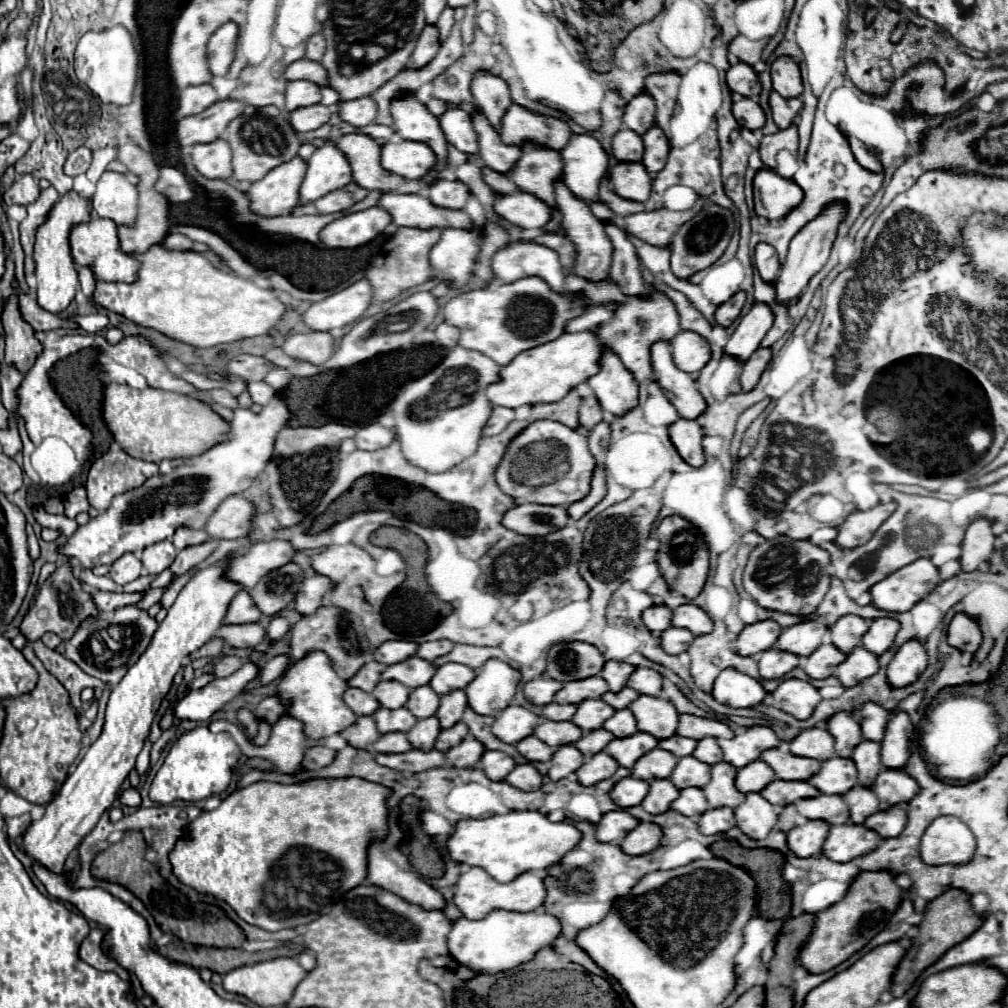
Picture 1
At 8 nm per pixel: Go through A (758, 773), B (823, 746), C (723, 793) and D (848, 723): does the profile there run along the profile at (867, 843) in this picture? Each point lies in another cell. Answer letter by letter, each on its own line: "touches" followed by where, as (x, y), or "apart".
A: apart
B: apart
C: apart
D: apart

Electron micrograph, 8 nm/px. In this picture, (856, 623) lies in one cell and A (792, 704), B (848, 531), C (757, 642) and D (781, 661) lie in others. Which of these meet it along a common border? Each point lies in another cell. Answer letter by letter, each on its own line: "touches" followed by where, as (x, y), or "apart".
A: apart
B: apart
C: apart
D: apart

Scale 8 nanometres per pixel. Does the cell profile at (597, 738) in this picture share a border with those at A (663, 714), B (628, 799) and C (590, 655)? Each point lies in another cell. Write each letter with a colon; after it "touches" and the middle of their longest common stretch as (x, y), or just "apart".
A: apart
B: apart
C: apart

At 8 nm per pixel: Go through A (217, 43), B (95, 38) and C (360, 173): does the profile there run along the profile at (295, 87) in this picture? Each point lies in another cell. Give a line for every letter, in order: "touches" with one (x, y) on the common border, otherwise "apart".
A: apart
B: apart
C: apart

